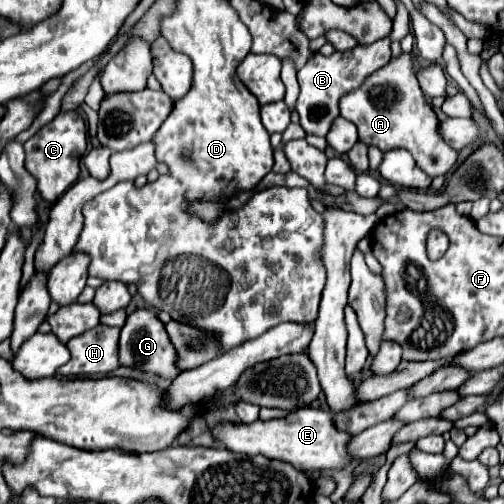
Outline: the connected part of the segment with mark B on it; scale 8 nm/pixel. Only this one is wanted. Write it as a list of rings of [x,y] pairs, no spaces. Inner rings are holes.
[[[382,38],[374,44],[358,44],[352,50],[346,52],[334,52],[330,56],[324,56],[320,52],[314,52],[310,60],[304,64],[304,68],[298,70],[298,84],[300,84],[300,96],[296,102],[296,110],[300,114],[300,126],[308,134],[326,136],[330,124],[340,116],[338,112],[338,100],[346,96],[346,92],[352,92],[364,80],[376,72],[378,68],[386,66],[390,62],[390,38]]]

